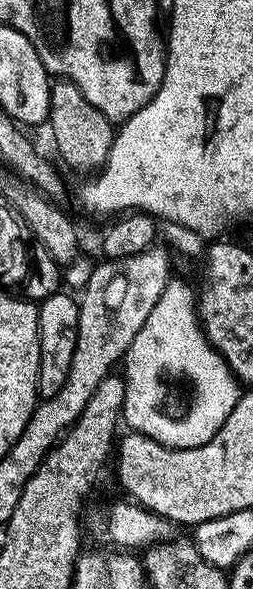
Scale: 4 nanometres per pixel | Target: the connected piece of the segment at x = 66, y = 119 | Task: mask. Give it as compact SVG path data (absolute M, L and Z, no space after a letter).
M64 79L52 82L49 90L49 120L47 129L53 132L53 141L57 144L57 153L73 169L89 175L100 170L113 146L115 125L87 99L83 99L83 91L75 87L75 83Z

